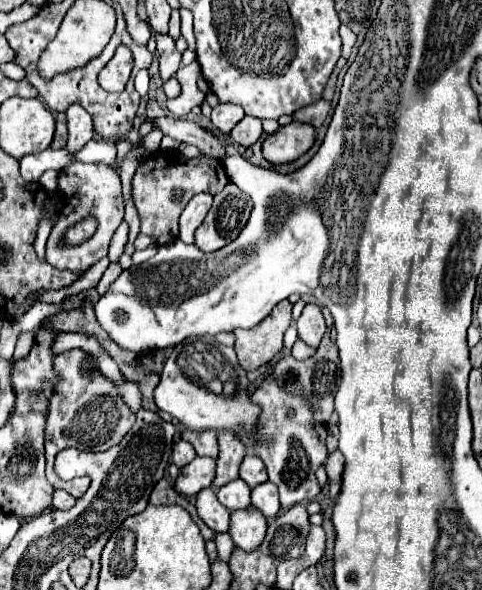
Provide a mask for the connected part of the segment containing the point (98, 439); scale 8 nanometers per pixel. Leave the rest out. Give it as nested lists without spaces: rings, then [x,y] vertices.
[[[67,350],[55,358],[55,368],[61,374],[59,394],[49,400],[49,414],[47,414],[47,428],[45,428],[45,456],[47,456],[47,480],[53,488],[67,490],[71,496],[81,498],[89,488],[89,478],[75,478],[75,480],[61,480],[55,470],[53,462],[57,452],[65,448],[79,448],[85,452],[103,452],[111,446],[119,444],[123,436],[131,430],[135,422],[135,414],[123,402],[119,392],[115,390],[113,382],[95,370],[91,378],[83,374],[83,362],[87,360],[83,350]]]

